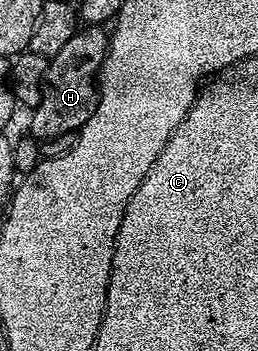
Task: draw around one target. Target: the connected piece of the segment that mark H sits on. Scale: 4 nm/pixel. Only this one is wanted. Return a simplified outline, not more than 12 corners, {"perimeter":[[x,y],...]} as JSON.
{"perimeter":[[82,27],[49,58],[30,133],[74,133],[96,111],[105,28]]}

